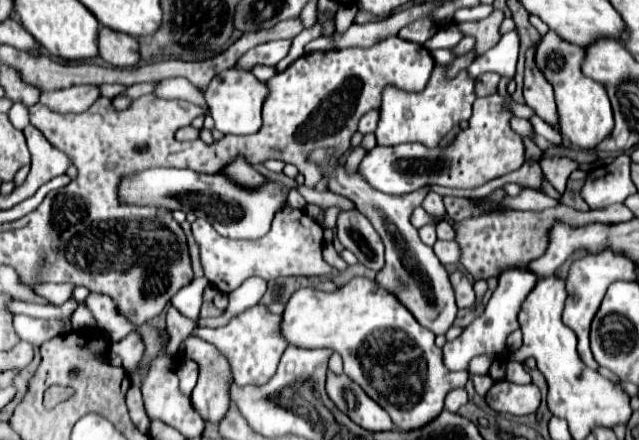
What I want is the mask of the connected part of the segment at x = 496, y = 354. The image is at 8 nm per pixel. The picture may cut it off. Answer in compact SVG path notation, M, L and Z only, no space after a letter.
M505 270L503 276L499 276L499 284L489 300L489 304L485 306L483 314L477 316L465 330L461 336L457 336L455 340L447 342L443 346L443 364L447 366L448 370L461 371L469 368L469 362L475 356L481 354L489 354L493 358L505 360L509 350L507 350L507 336L519 328L517 322L517 312L521 308L521 302L527 298L527 294L531 292L531 288L535 286L537 276L525 270Z

